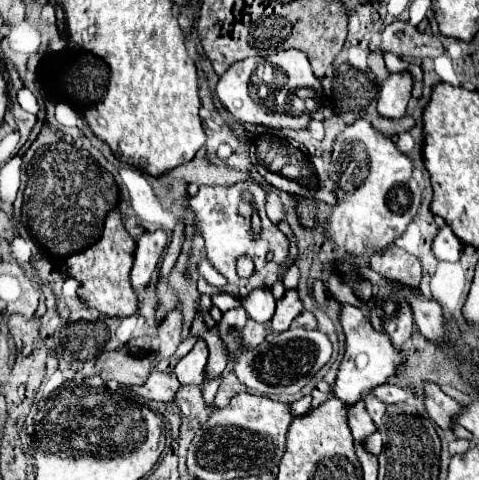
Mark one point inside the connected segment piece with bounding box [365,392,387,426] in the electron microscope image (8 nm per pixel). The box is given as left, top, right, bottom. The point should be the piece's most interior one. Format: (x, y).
(376, 408)

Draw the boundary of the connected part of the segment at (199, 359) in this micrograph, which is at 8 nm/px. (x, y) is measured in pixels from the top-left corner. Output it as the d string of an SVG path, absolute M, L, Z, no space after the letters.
M199 338L199 342L195 344L195 348L179 360L179 364L175 366L173 374L177 376L177 380L181 384L203 384L205 382L205 368L207 368L207 358L209 358L209 350L203 338Z

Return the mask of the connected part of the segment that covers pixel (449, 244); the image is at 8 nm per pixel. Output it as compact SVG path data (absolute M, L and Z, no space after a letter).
M443 226L433 240L433 254L445 262L457 262L461 252L463 244L459 242L459 238L453 236L453 230L449 226Z

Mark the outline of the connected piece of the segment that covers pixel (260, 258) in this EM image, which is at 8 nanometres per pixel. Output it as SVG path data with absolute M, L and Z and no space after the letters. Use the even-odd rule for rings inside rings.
M245 180L245 182L233 184L229 188L225 188L225 186L201 186L195 196L189 196L189 206L191 206L191 210L193 210L195 218L197 218L197 230L205 238L207 256L209 256L211 264L229 280L227 286L223 286L223 288L209 286L207 282L197 282L199 294L213 296L213 294L225 292L225 294L231 294L231 296L241 300L241 298L247 298L249 292L255 290L255 288L271 288L273 282L283 274L283 266L281 264L285 262L285 258L289 254L289 240L267 218L267 214L265 214L265 198L267 198L267 192L253 180ZM243 190L249 190L255 196L255 206L257 206L259 216L261 216L261 232L259 232L259 236L253 236L253 232L251 232L251 212L253 212L253 208L251 208L251 204L241 200L241 192ZM267 250L273 250L273 254L275 254L275 258L271 262L265 258ZM241 254L251 256L253 262L255 262L255 272L253 272L251 278L239 278L237 272L235 272L235 260Z

